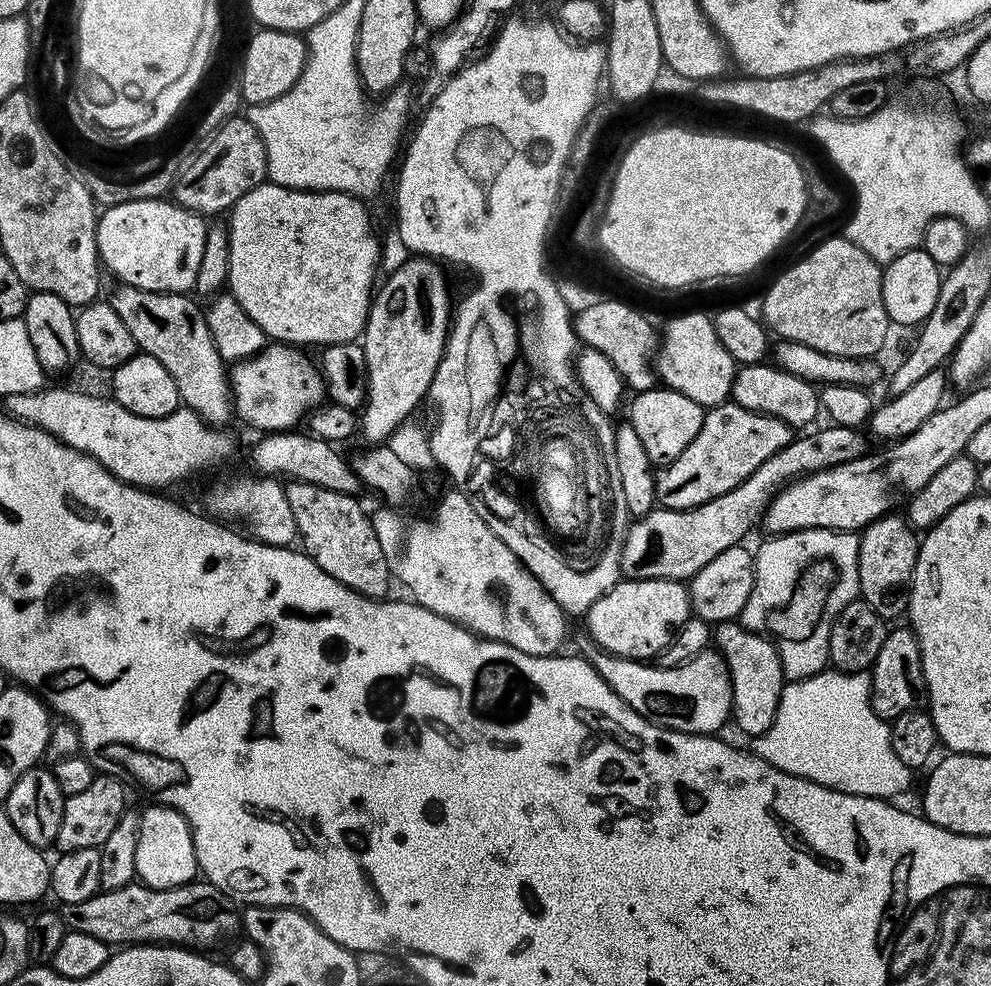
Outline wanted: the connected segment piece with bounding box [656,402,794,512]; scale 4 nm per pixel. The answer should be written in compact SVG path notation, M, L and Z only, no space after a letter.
M731 402L709 408L704 414L702 430L698 430L698 438L694 438L674 462L656 472L656 504L684 512L710 502L734 490L734 486L752 476L762 462L781 452L793 438L793 429L773 416L762 416Z

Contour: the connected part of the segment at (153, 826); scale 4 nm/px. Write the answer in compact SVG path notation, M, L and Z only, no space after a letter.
M167 804L147 805L145 812L139 813L139 832L136 848L136 876L139 883L147 888L177 888L193 883L197 875L196 851L192 828L186 818Z

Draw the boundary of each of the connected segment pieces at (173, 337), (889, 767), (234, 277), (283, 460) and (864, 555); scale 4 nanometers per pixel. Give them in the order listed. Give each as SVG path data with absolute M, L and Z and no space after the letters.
M121 283L119 287L110 297L112 309L116 311L118 318L122 318L122 322L126 322L126 330L130 330L137 349L142 350L143 355L158 358L158 362L162 362L162 366L170 370L170 378L174 378L178 386L181 405L197 412L205 422L213 426L224 426L228 419L233 419L230 372L226 364L224 368L224 360L220 357L222 348L212 340L205 313L191 300L193 297L178 292L147 292L125 283Z
M825 670L805 680L785 683L766 734L755 737L754 752L778 770L855 796L896 798L892 796L906 791L914 776L913 769L902 766L901 760L894 754L885 721L878 714L874 714L870 680L864 674Z
M261 182L256 188L250 189L246 194L238 198L236 204L230 209L230 217L226 221L228 230L228 271L226 279L230 287L231 295L246 310L246 314L253 323L262 329L265 337L273 341L290 344L293 346L309 346L308 344L350 344L359 341L364 334L364 327L368 321L368 310L374 299L374 285L376 280L376 267L382 264L382 240L376 237L372 229L372 220L364 209L363 199L350 196L347 192L305 192L298 188L287 188L281 184Z
M289 430L265 435L256 444L252 452L252 464L257 468L257 473L268 478L291 478L301 480L314 486L322 486L326 490L341 492L347 496L356 496L361 491L362 485L358 474L352 469L347 459L343 460L331 443L321 440L313 434L303 436L300 430Z
M900 514L880 516L873 524L859 533L860 549L858 550L858 582L859 595L885 622L896 622L899 616L903 617L908 610L909 593L906 589L911 585L912 574L916 571L916 558L920 554L921 541L918 539L917 529L908 523Z

